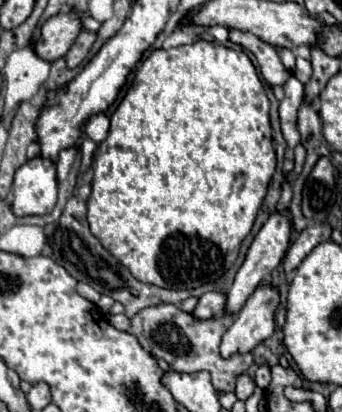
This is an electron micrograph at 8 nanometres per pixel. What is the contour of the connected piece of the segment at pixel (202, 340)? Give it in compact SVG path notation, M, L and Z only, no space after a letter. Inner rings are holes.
M170 303L146 307L132 319L132 331L148 353L152 353L158 359L164 359L170 365L170 369L180 373L208 371L216 391L234 391L236 379L244 375L252 365L252 353L234 355L230 359L220 357L220 351L218 351L220 339L230 325L232 325L232 317L228 315L200 321L200 319L192 319L190 313L184 313Z

